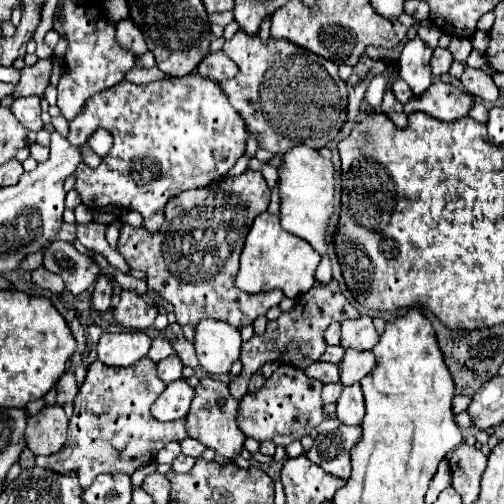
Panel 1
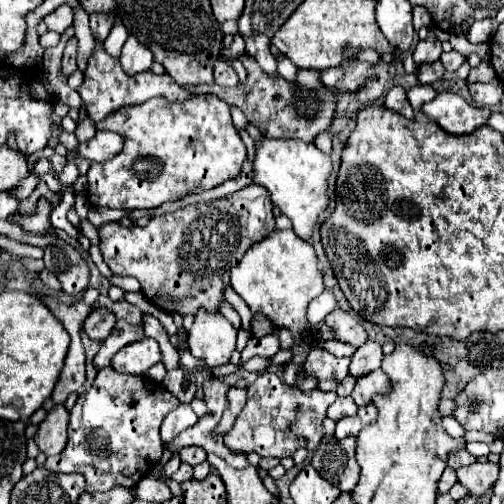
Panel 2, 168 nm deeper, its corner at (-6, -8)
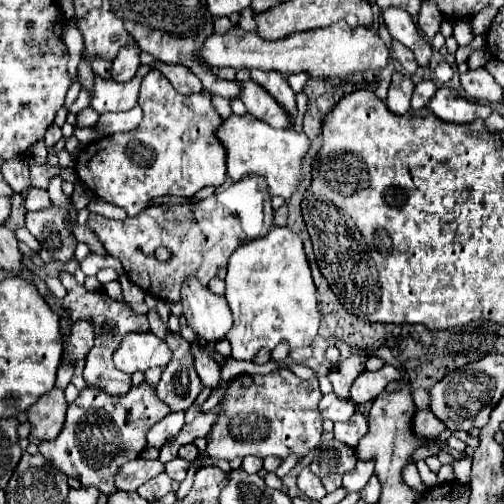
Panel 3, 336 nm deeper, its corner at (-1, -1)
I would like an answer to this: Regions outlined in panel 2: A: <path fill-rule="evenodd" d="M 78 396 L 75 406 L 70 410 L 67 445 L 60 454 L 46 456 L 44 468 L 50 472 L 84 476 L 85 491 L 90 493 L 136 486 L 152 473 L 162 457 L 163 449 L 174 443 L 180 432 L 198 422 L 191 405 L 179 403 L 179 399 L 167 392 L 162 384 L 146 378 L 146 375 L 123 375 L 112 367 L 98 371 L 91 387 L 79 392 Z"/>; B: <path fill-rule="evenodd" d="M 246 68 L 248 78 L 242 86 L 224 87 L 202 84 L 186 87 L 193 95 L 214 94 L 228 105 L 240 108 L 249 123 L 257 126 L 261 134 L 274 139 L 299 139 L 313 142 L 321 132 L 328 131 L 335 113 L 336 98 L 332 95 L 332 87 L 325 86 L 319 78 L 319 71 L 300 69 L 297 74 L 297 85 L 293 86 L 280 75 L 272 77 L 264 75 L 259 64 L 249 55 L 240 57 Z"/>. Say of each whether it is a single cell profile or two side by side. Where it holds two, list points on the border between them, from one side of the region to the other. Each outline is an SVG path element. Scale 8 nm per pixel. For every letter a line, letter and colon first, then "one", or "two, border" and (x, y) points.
A: two, border (180, 403), (164, 417), (160, 424), (160, 439), (166, 445)
B: one

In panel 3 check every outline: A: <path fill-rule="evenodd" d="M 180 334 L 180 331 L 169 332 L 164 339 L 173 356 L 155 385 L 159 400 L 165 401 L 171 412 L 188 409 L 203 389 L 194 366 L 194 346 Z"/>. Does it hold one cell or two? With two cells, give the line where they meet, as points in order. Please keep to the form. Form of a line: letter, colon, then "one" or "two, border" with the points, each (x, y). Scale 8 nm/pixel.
A: one

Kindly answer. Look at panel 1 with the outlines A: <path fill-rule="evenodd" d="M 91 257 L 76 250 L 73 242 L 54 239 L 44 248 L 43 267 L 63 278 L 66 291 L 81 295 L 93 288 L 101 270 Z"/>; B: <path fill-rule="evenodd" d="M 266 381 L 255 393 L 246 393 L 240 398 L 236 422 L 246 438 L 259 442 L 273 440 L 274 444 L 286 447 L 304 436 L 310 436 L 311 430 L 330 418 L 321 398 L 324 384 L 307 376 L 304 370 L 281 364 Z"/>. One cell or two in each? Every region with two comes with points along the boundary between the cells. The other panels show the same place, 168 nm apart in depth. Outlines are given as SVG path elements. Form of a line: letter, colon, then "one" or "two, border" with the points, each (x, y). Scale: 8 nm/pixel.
A: one
B: one

